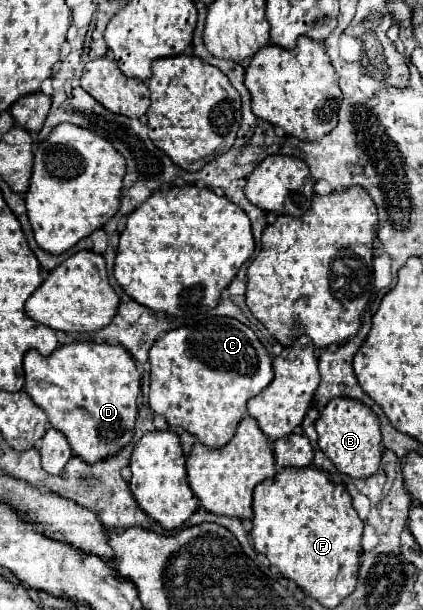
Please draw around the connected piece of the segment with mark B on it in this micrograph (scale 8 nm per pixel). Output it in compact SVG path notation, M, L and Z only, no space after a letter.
M333 398L315 422L315 430L319 434L319 448L343 474L351 478L367 478L377 472L383 456L383 444L379 432L379 418L371 412L371 408L357 400Z

